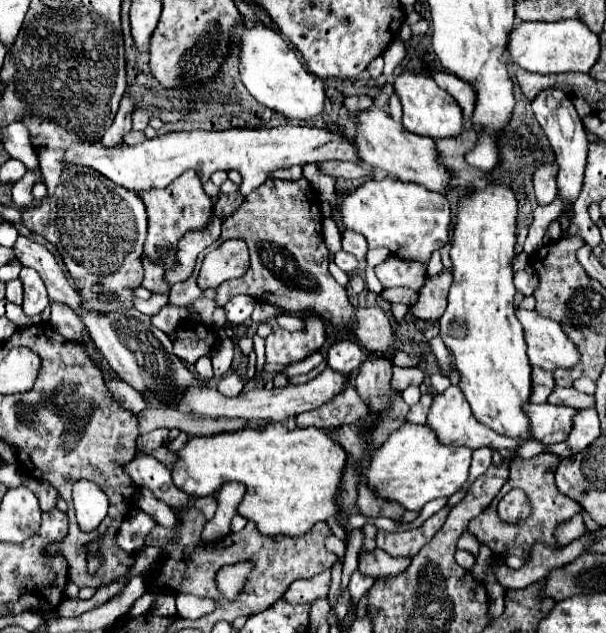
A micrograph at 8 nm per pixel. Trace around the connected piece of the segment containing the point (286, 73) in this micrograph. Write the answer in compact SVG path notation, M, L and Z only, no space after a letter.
M255 23L241 33L241 81L247 91L265 107L289 119L313 119L325 109L325 85L319 77L305 71L303 63L287 41L273 29Z

